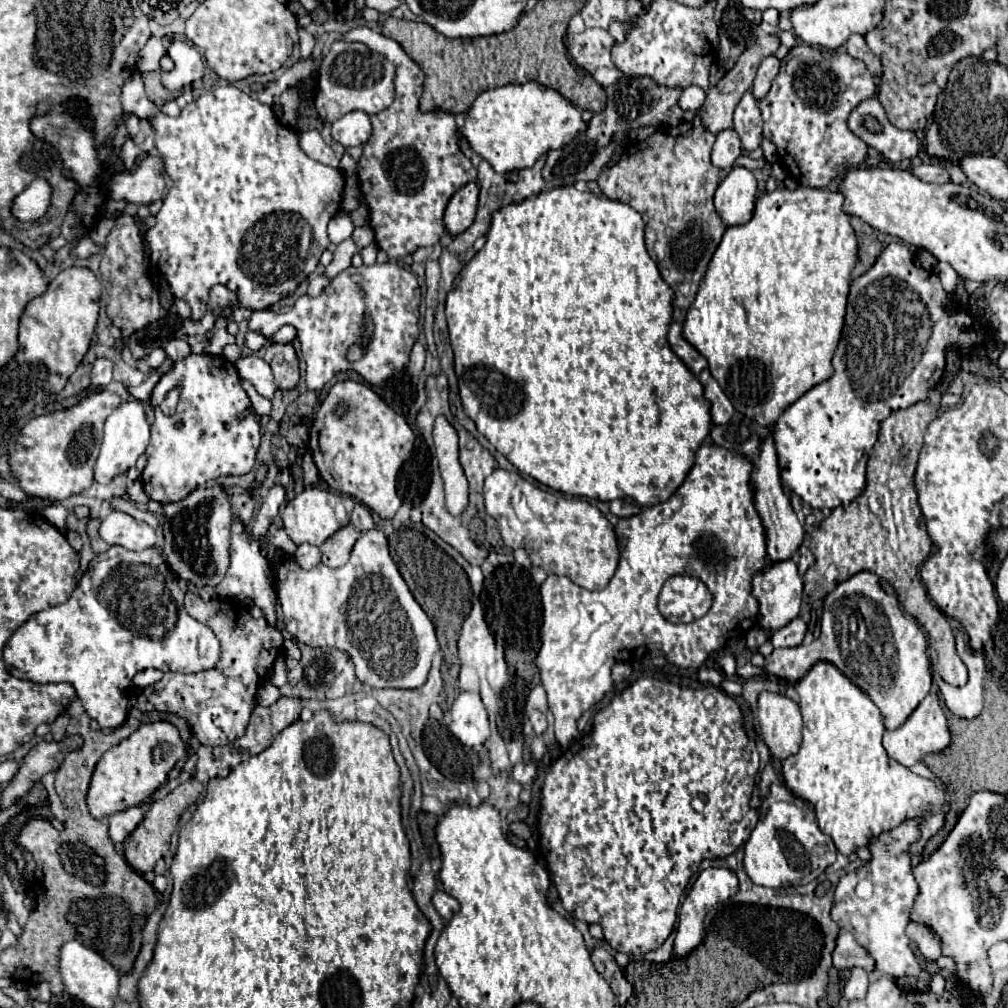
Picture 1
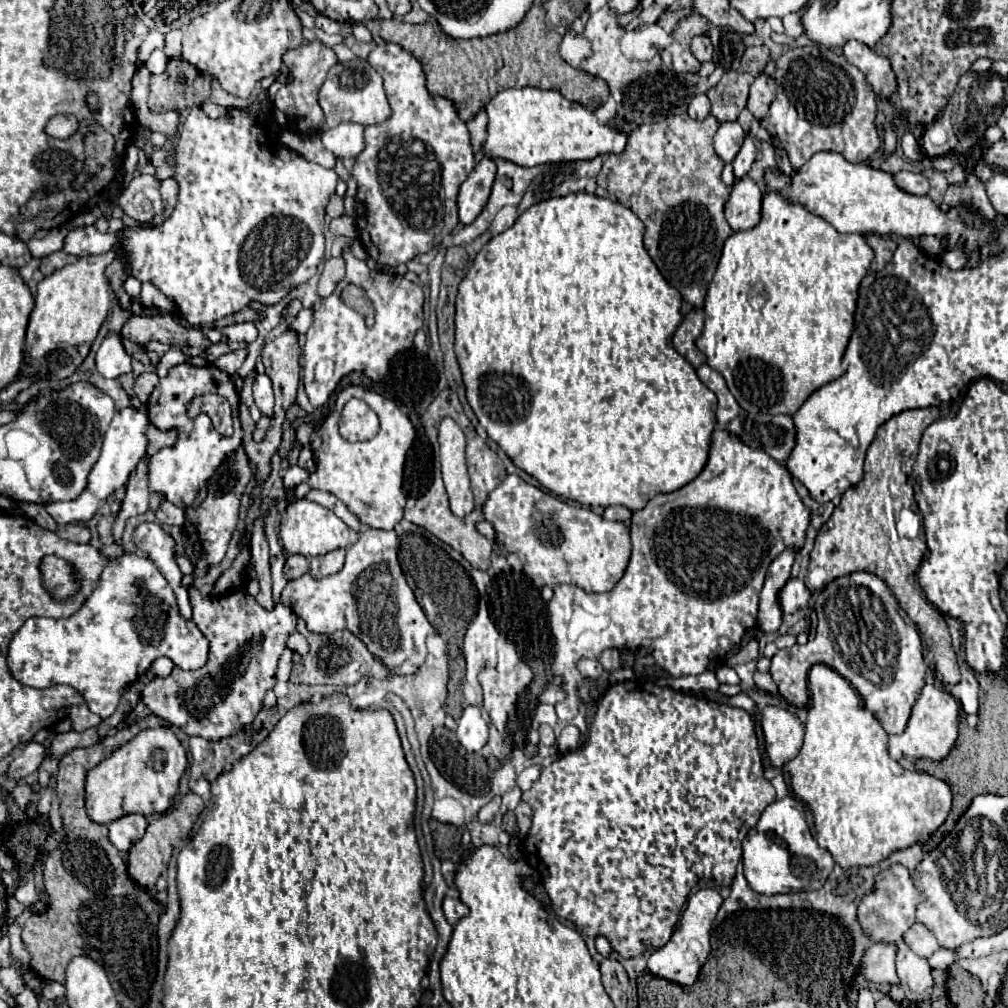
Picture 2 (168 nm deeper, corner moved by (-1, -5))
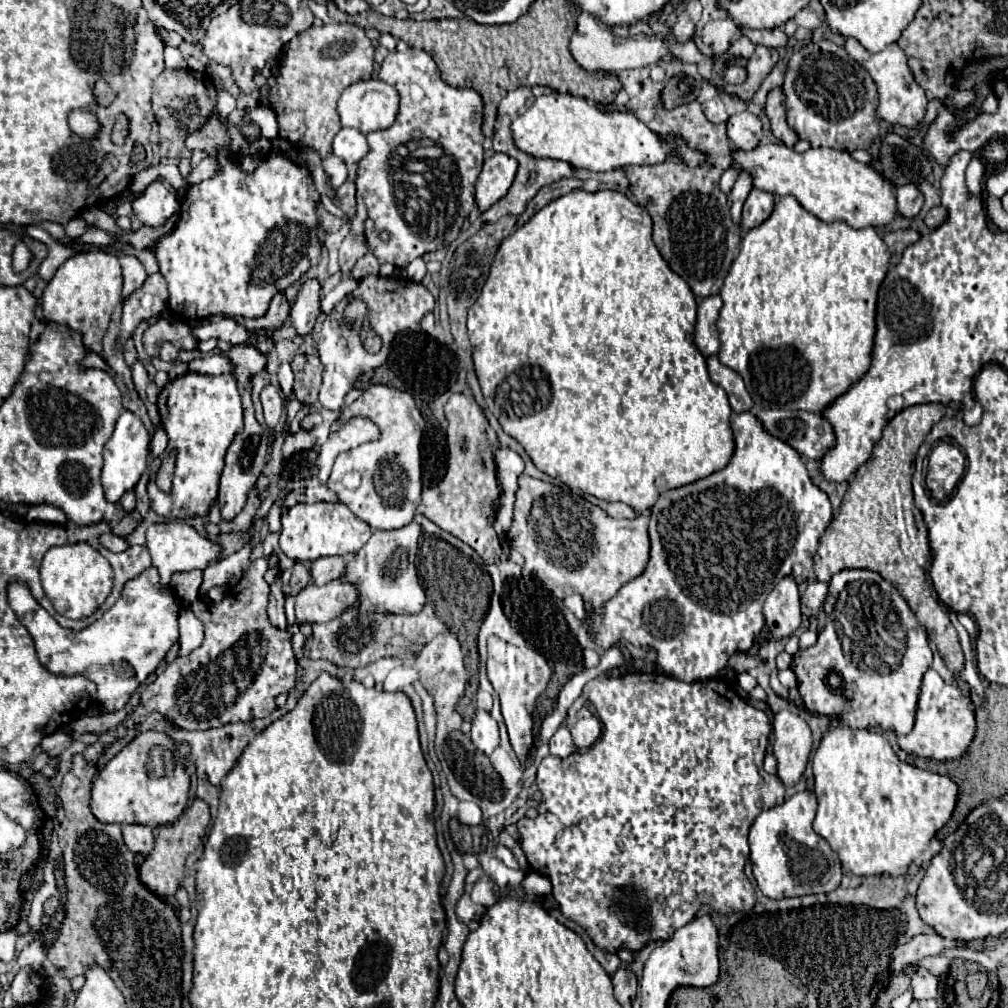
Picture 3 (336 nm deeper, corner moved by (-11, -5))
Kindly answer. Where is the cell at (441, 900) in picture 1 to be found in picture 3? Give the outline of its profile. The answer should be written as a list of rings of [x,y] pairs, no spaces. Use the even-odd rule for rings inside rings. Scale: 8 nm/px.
[[[464,894],[456,904],[456,914],[462,924],[472,924],[480,912],[482,912],[482,906],[474,904],[468,894]]]

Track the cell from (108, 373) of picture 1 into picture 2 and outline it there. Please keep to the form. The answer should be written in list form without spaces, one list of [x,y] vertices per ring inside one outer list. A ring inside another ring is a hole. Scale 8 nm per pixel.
[[[106,336],[96,354],[98,372],[102,372],[104,378],[118,378],[120,374],[132,372],[130,362],[132,358],[124,350],[120,336]]]

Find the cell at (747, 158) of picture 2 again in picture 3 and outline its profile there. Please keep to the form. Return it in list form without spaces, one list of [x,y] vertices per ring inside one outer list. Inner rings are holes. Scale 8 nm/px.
[[[742,172],[740,178],[736,180],[730,196],[728,196],[728,204],[730,204],[730,216],[734,220],[736,226],[740,226],[740,214],[742,214],[742,206],[744,206],[744,200],[748,198],[748,192],[752,190],[752,178],[750,174]]]

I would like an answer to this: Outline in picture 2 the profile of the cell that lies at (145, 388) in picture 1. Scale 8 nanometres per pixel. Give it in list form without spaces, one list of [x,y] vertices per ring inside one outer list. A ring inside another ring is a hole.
[[[174,346],[174,348],[170,348],[170,350],[160,358],[158,368],[156,368],[156,374],[158,374],[160,378],[164,378],[170,368],[174,368],[174,366],[178,366],[178,364],[184,364],[184,362],[188,362],[188,360],[190,360],[190,356],[188,356],[182,348],[176,348],[176,346]]]

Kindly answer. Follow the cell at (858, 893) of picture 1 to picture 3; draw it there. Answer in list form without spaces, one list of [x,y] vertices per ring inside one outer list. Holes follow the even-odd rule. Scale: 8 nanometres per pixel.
[[[916,970],[912,976],[912,994],[914,1000],[930,1000],[936,998],[938,994],[939,979],[932,974],[928,974],[926,970]]]

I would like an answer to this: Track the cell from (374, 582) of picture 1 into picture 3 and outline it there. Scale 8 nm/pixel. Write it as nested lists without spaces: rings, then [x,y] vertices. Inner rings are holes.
[[[410,522],[408,526],[398,530],[376,530],[372,538],[364,544],[364,548],[356,552],[356,556],[346,564],[346,580],[358,586],[358,592],[360,592],[358,608],[362,612],[374,610],[374,612],[392,612],[392,614],[416,614],[422,610],[422,606],[426,604],[426,598],[424,598],[422,586],[418,584],[418,574],[414,564],[418,554],[420,534],[422,534],[422,526],[416,522]]]

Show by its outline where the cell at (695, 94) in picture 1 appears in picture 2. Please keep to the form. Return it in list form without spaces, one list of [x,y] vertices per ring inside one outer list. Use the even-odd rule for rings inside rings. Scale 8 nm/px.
[[[698,94],[696,98],[692,98],[690,106],[688,106],[688,116],[694,120],[704,120],[710,114],[710,100],[706,94]]]

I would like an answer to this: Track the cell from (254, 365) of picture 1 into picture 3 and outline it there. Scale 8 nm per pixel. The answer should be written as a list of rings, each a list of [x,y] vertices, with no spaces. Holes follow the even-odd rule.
[[[270,384],[262,390],[260,394],[260,400],[262,400],[262,406],[264,406],[264,420],[266,420],[266,426],[270,430],[274,430],[280,422],[280,416],[282,416],[282,394]]]

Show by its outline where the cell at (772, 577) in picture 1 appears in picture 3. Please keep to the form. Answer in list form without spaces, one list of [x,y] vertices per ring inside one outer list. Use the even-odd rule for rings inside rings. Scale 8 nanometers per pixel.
[[[818,580],[810,582],[806,588],[806,594],[802,596],[802,602],[808,608],[822,608],[826,592],[828,592],[828,582],[818,582]]]

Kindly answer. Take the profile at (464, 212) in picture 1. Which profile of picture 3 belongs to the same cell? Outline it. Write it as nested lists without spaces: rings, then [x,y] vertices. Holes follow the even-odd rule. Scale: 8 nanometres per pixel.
[[[494,154],[484,162],[476,182],[476,202],[482,212],[488,210],[494,202],[498,202],[508,192],[516,168],[518,162],[508,154]]]

